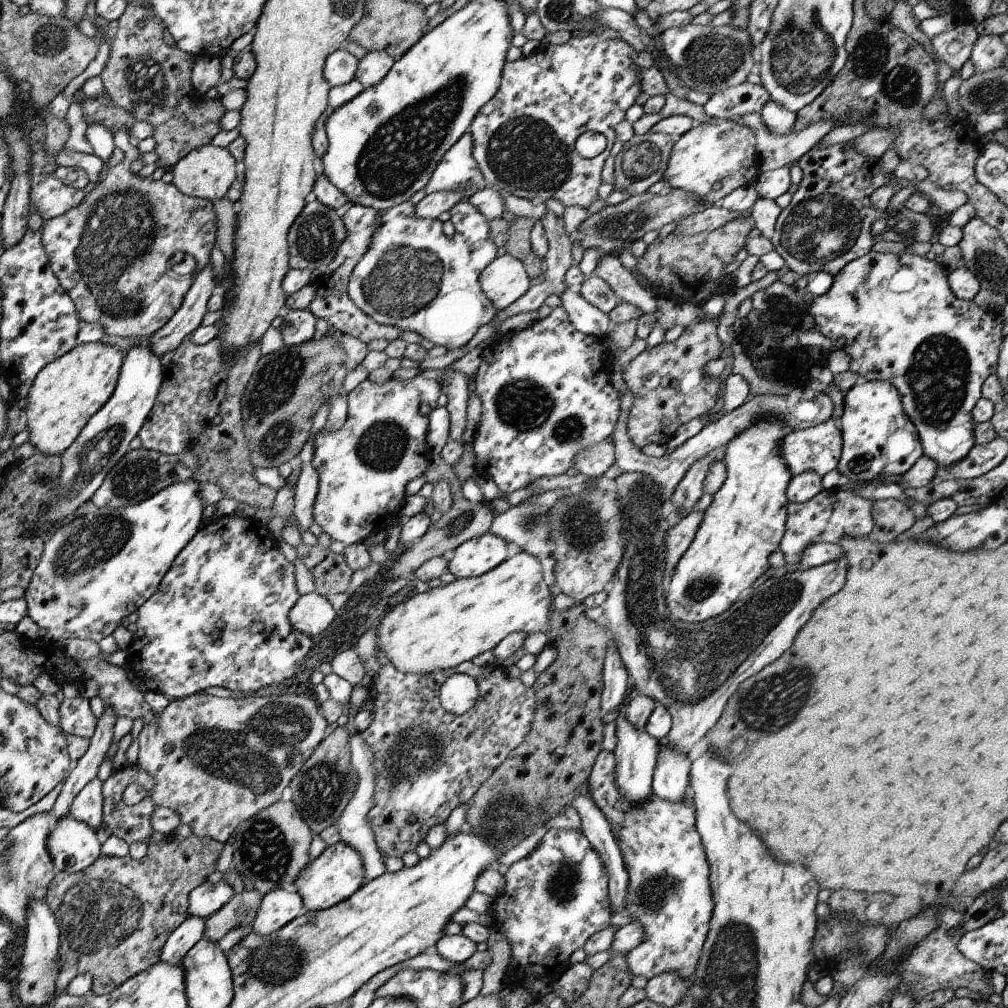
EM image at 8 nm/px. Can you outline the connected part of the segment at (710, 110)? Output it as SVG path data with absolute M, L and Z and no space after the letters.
M747 80L735 87L724 87L710 94L703 110L717 119L740 118L752 113L760 113L770 100L768 91L761 84Z

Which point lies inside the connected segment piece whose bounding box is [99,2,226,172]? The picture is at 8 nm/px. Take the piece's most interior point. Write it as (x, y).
(152, 81)

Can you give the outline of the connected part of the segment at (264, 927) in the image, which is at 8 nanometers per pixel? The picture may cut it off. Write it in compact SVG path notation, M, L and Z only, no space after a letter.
M276 889L267 892L261 898L251 929L257 935L268 936L305 913L302 899L296 891Z

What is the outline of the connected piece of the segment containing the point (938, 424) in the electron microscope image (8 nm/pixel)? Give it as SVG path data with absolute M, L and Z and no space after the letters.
M872 250L868 254L861 256L849 262L836 276L828 292L820 296L813 297L813 301L809 306L809 312L815 320L815 330L822 332L826 338L830 340L844 340L842 352L850 355L849 370L860 376L861 380L866 381L888 381L900 393L904 412L914 423L918 431L920 442L922 443L923 455L937 464L938 469L947 469L954 463L960 462L966 458L967 454L975 444L975 424L973 423L971 410L975 407L977 400L982 397L982 385L984 380L991 374L997 372L997 361L999 354L999 346L1002 344L1003 338L1002 327L1005 322L1002 320L1001 312L987 312L982 310L974 301L965 301L959 299L950 290L947 275L939 264L932 259L931 256L922 257L911 253L877 253Z

